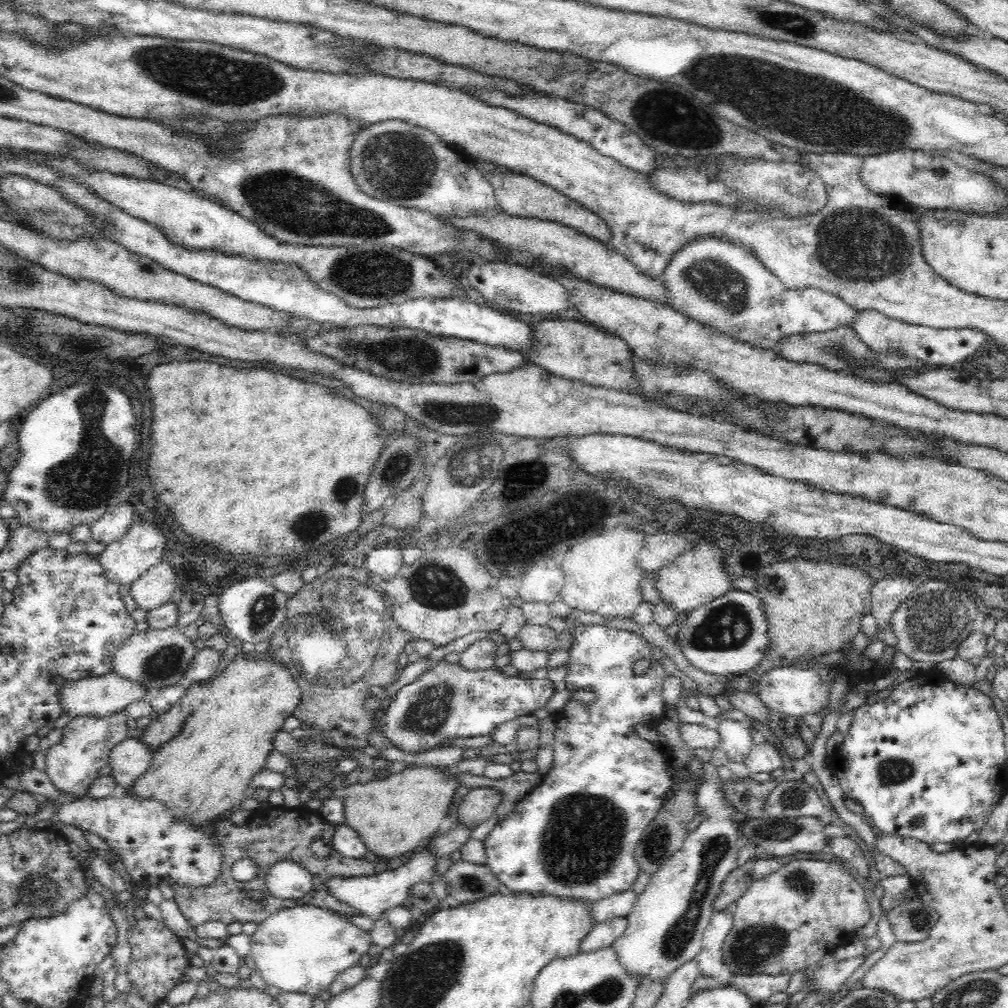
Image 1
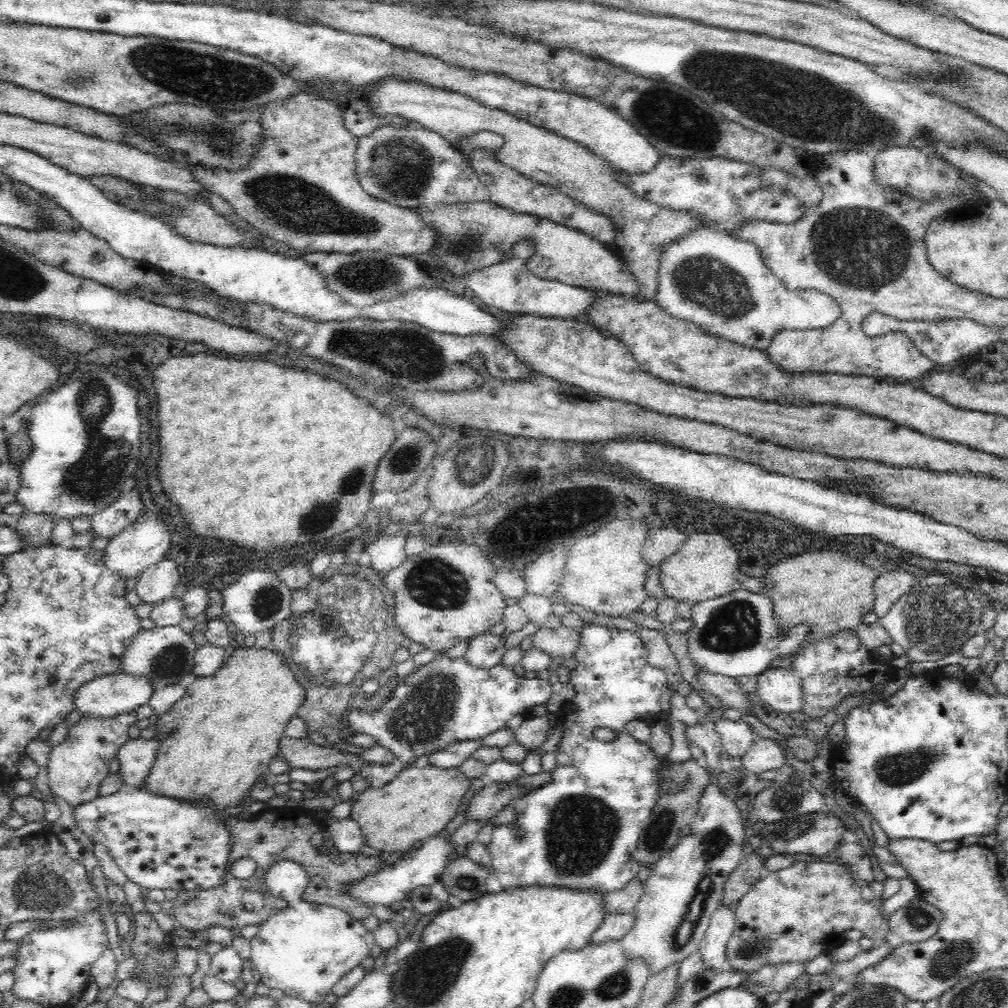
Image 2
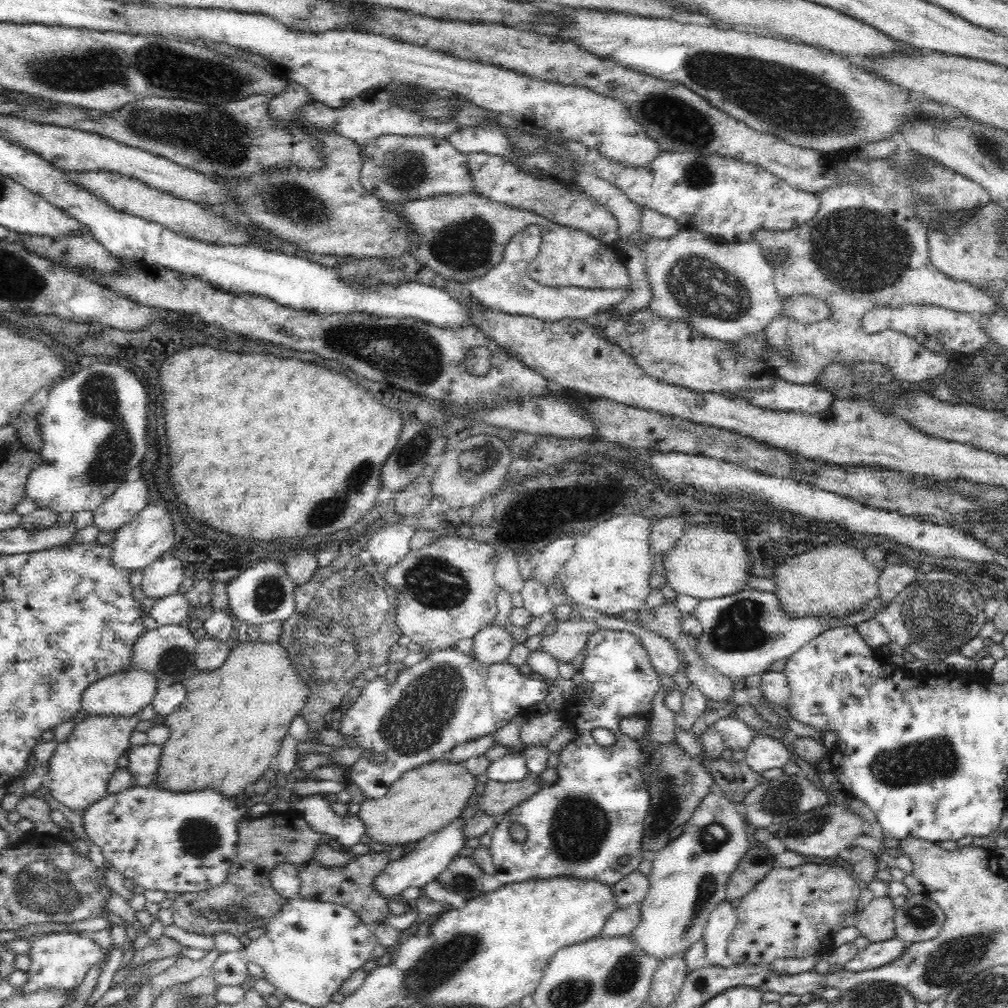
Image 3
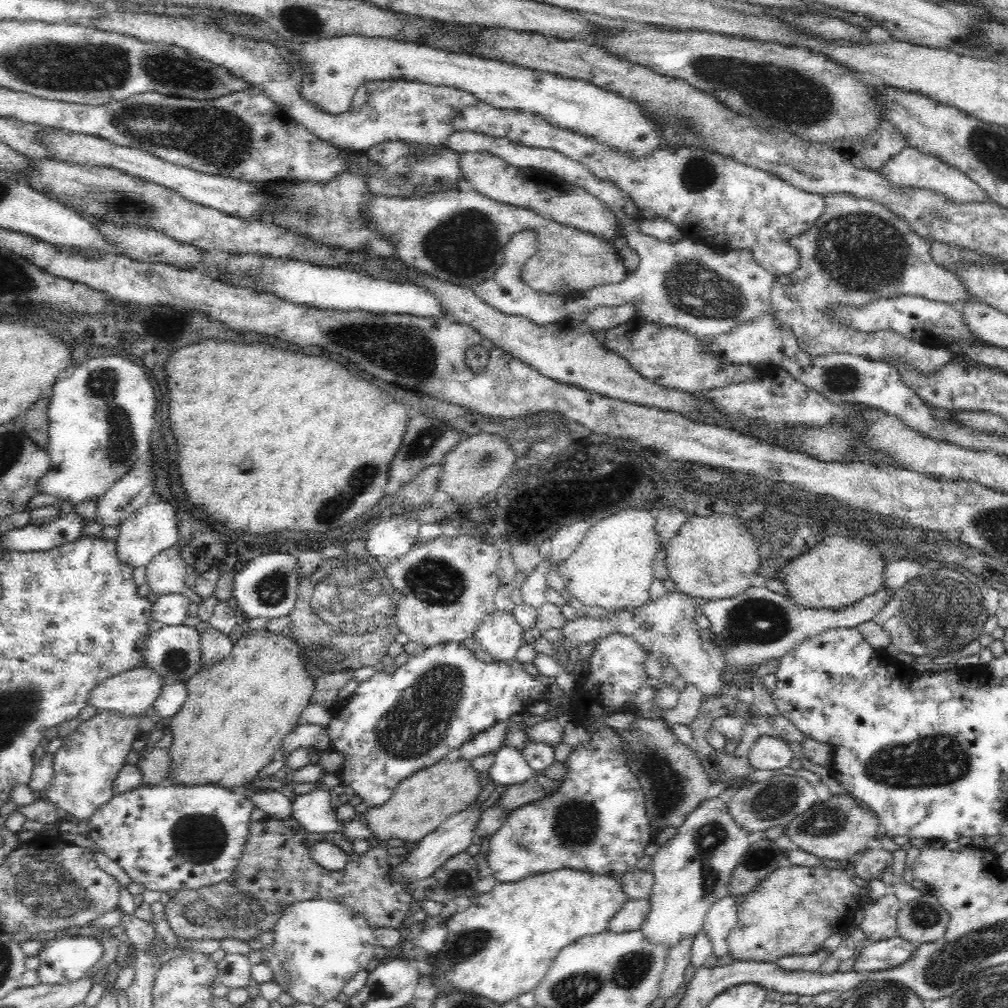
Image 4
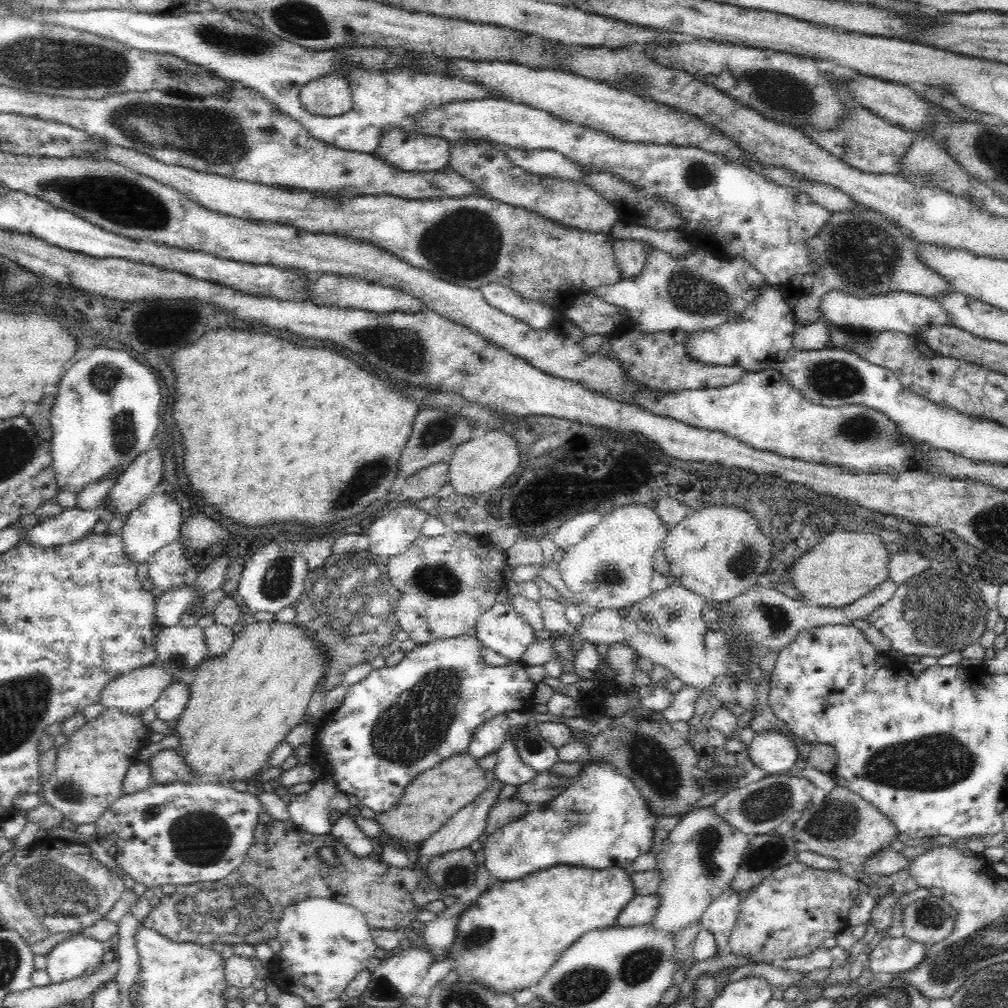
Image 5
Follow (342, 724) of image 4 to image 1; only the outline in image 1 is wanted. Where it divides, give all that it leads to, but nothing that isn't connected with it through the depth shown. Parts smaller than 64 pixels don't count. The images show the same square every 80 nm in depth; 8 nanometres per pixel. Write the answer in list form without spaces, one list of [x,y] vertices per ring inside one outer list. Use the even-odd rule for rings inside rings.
[[[441,661],[425,671],[414,682],[400,688],[394,700],[388,701],[382,708],[380,716],[376,718],[374,730],[384,733],[388,740],[404,752],[412,753],[424,748],[430,750],[440,742],[447,742],[452,738],[489,736],[492,730],[500,726],[502,722],[508,722],[526,714],[532,715],[535,710],[544,708],[555,692],[553,682],[547,677],[544,679],[506,677],[494,666],[486,670],[469,671],[458,663],[448,664]]]

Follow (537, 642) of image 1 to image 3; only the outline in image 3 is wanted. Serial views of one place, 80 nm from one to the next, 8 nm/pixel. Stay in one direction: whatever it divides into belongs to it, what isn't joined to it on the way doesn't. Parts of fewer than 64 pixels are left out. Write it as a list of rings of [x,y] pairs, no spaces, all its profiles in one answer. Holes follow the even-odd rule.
[[[586,619],[559,621],[557,629],[551,634],[542,634],[540,649],[551,654],[556,660],[569,662],[582,650],[588,634],[599,627]]]

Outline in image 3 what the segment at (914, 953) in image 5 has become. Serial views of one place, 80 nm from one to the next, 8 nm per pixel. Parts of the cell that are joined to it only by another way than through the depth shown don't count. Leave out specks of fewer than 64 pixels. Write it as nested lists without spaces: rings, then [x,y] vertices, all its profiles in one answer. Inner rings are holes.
[[[895,937],[883,942],[870,943],[866,948],[860,949],[856,956],[846,962],[840,969],[851,973],[859,973],[863,970],[880,968],[884,964],[896,961],[896,958],[899,958],[905,947],[908,946],[908,943]]]

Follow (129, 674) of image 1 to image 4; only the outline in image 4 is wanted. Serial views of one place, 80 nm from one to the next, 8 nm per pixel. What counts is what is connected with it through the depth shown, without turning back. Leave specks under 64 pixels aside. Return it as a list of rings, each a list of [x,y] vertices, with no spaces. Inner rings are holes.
[[[163,625],[163,627],[148,632],[144,648],[142,648],[142,666],[148,667],[160,677],[164,686],[174,683],[184,683],[195,675],[200,666],[200,637],[194,627],[185,625]]]

